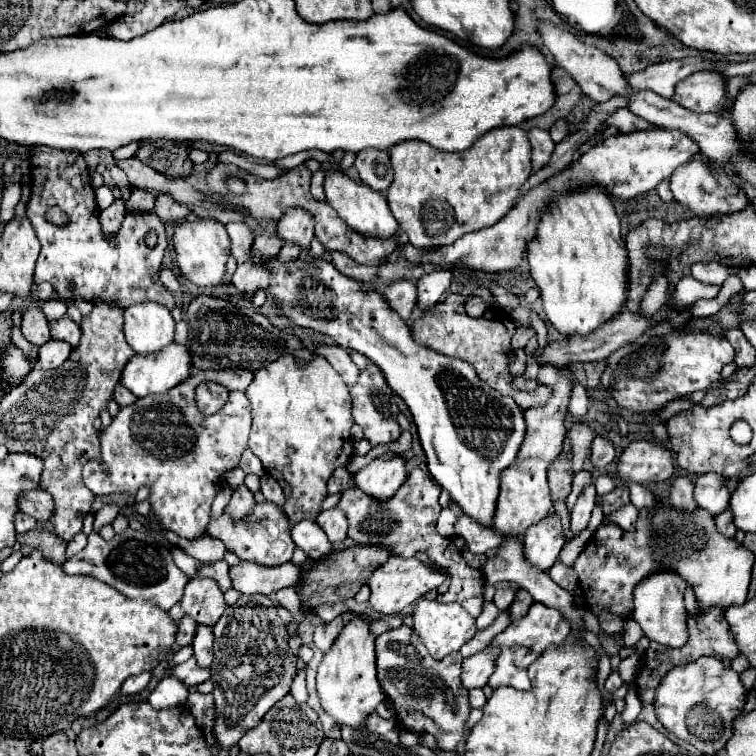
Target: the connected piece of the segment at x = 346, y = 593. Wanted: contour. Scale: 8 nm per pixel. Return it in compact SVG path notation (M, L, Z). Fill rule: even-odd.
M354 545L350 549L342 549L342 551L334 551L334 557L330 557L330 561L320 561L310 565L310 569L306 569L306 577L302 577L302 585L298 587L298 593L302 597L302 601L310 601L310 603L338 603L338 601L348 601L352 599L358 589L366 583L366 577L370 577L370 573L386 563L386 559L390 557L390 551L380 549L380 547L362 547L362 545Z

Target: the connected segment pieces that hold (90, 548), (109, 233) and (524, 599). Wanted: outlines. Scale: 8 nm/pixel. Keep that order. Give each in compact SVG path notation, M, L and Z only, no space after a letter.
M134 529L116 533L110 541L104 541L96 531L92 531L88 535L88 545L78 555L70 557L62 569L68 575L92 575L130 599L148 599L166 611L180 603L182 589L188 583L188 577L176 567L168 547L148 533Z
M116 199L108 209L100 211L98 217L100 217L100 225L102 225L102 231L104 231L104 237L112 239L118 233L122 221L124 221L124 201Z
M520 589L520 591L518 591L518 595L516 595L516 599L514 599L514 603L512 603L512 607L510 607L512 621L520 619L520 617L530 609L530 605L532 605L532 603L534 603L534 599L532 599L524 589Z

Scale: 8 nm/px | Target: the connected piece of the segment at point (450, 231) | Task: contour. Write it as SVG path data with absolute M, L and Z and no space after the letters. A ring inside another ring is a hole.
M496 127L484 133L482 139L478 137L470 149L458 153L438 151L424 141L402 141L400 145L394 145L388 153L392 161L394 181L388 187L386 199L400 229L408 235L408 241L416 249L452 245L466 233L494 225L510 211L514 199L518 197L518 189L528 181L532 173L530 141L526 137L526 131L522 131L520 127Z

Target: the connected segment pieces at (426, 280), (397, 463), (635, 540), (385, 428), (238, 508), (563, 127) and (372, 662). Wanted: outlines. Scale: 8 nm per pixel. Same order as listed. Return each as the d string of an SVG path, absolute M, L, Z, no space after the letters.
M436 269L432 273L426 273L418 279L418 307L428 311L434 307L436 301L444 297L444 293L450 287L452 275L448 275L446 269Z
M386 453L356 473L356 487L386 501L398 491L406 477L406 459L398 453Z
M658 501L652 511L646 509L638 511L638 521L634 531L624 531L618 525L600 525L598 531L588 541L586 549L576 559L574 571L578 573L578 581L584 591L584 601L588 611L600 621L600 647L608 657L612 657L618 655L618 651L624 647L624 641L622 639L618 641L616 635L624 633L624 623L632 617L634 611L632 593L640 581L644 581L646 577L658 571L672 571L672 573L676 571L686 581L686 585L694 589L700 609L704 611L712 607L726 609L730 605L742 605L746 601L752 563L754 563L754 553L750 553L750 549L746 549L736 539L724 537L722 533L714 531L714 515L708 513L706 509L696 507L694 513L688 515L668 503Z
M370 363L366 369L360 371L358 383L350 387L350 397L352 397L352 417L360 427L364 427L364 437L370 441L372 447L392 443L400 437L400 427L396 421L396 417L398 417L396 395L386 385L382 371L374 363Z
M238 485L232 493L228 507L226 507L226 513L230 513L236 519L242 519L242 517L246 517L246 513L250 513L252 505L254 505L252 491L248 491L244 485Z
M558 119L558 121L550 127L550 137L552 137L554 143L560 143L566 135L568 135L568 123L566 123L566 119Z
M358 615L344 623L344 629L332 643L330 651L324 653L322 663L318 665L318 693L322 707L332 715L340 725L362 725L376 705L386 697L378 679L376 679L376 653L374 653L374 635L370 635L370 623Z

